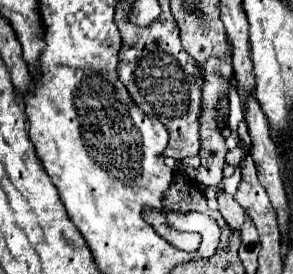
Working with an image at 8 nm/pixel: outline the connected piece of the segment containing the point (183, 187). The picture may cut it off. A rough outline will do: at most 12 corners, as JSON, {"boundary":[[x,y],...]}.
{"boundary":[[174,180],[164,194],[172,212],[210,214],[208,202],[194,180]]}

